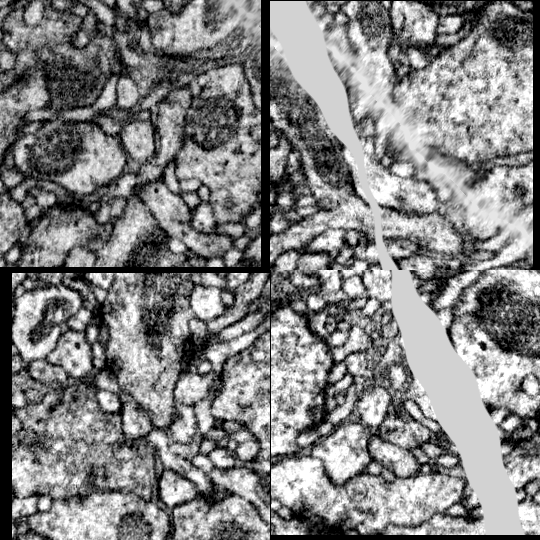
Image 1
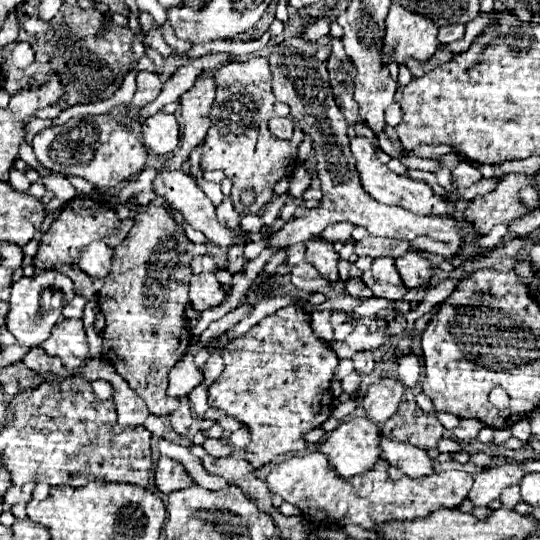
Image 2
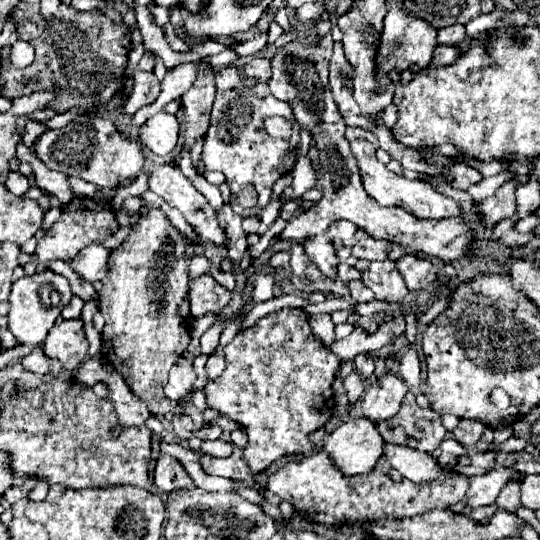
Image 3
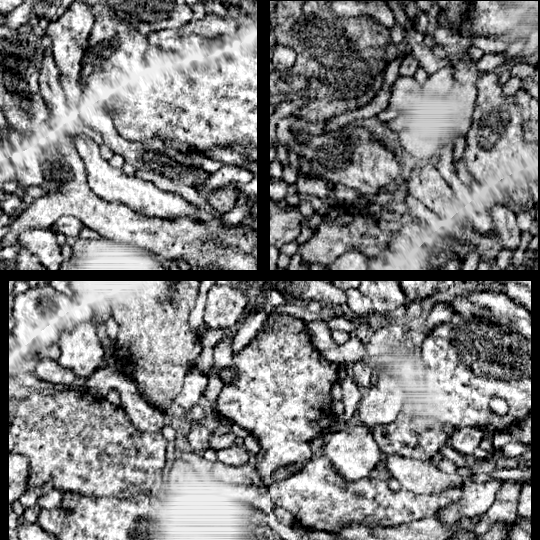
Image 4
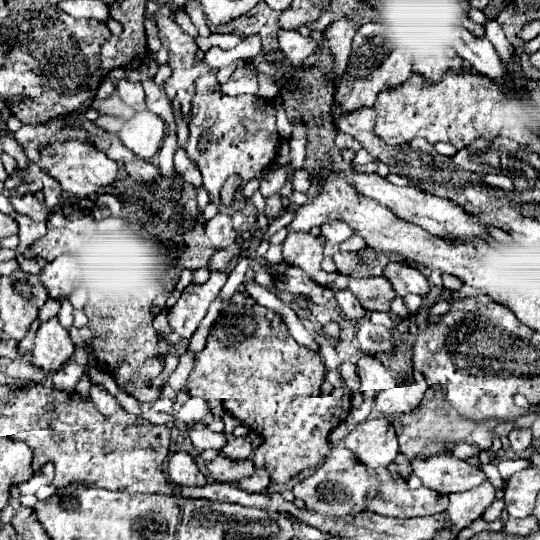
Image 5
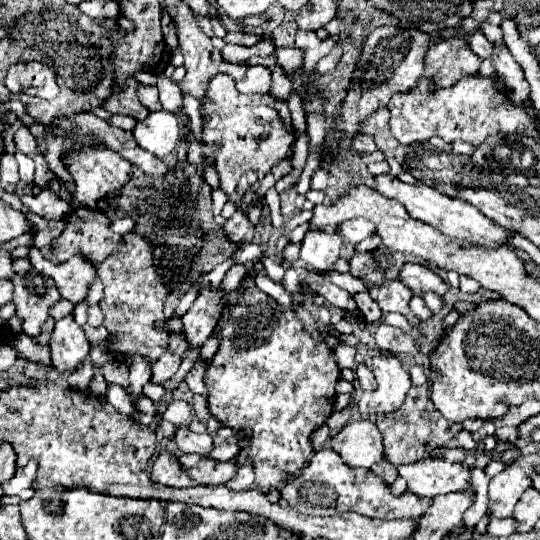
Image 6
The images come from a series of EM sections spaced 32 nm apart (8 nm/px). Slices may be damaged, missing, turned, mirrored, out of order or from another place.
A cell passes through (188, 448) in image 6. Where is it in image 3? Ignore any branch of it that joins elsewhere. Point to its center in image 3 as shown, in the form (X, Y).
(183, 427)

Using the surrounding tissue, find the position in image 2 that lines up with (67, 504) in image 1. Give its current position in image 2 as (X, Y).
(64, 491)

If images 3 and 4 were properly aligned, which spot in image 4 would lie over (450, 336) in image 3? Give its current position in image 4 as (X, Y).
(447, 343)

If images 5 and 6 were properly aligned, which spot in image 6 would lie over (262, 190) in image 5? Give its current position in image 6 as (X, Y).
(278, 189)

